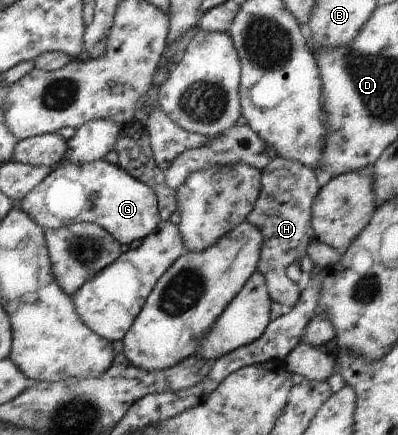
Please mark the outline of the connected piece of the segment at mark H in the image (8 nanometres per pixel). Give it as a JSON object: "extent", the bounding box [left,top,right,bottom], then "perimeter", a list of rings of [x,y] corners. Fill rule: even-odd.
{"extent":[246,157,320,310],"perimeter":[[[276,157],[261,172],[260,194],[252,212],[247,216],[246,222],[259,228],[264,236],[256,270],[266,279],[270,298],[273,302],[282,304],[285,310],[294,308],[300,300],[300,288],[286,276],[286,268],[306,256],[308,242],[317,238],[312,228],[311,214],[312,200],[319,190],[320,186],[312,169],[296,160]]]}

